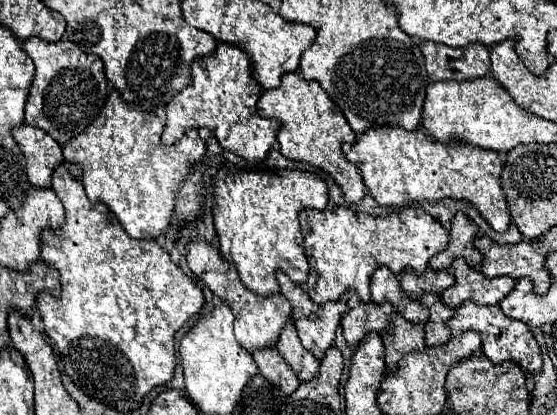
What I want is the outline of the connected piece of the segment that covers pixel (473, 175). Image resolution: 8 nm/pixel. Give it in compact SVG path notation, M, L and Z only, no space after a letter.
M424 127L406 133L404 129L372 129L366 137L358 137L354 145L342 145L344 157L360 169L364 185L374 201L382 207L406 207L422 201L468 199L480 215L498 233L510 225L506 199L500 187L502 161L494 151L468 145L442 145L428 139Z

